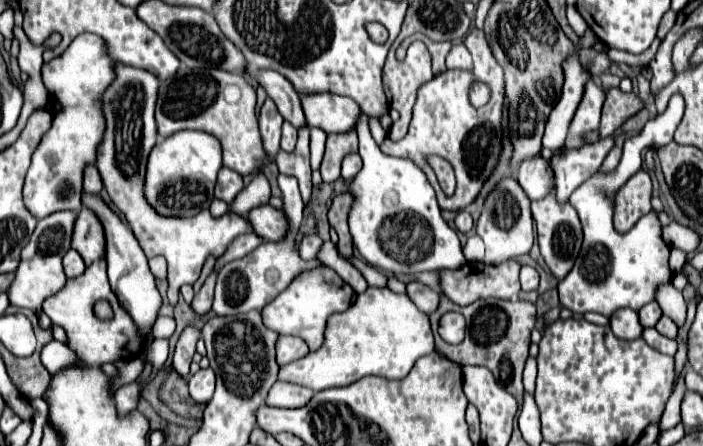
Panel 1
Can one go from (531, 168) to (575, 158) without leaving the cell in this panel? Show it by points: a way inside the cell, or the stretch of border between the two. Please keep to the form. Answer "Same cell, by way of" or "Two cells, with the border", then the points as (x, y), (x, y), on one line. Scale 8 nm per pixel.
Two cells, with the border (541, 154), (541, 156), (544, 159), (546, 159), (546, 161), (548, 161), (548, 163), (552, 166), (554, 185)

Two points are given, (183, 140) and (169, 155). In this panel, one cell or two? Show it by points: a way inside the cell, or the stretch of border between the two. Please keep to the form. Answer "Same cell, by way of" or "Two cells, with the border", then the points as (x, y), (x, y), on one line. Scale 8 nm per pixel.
Same cell, by way of (173, 146)

